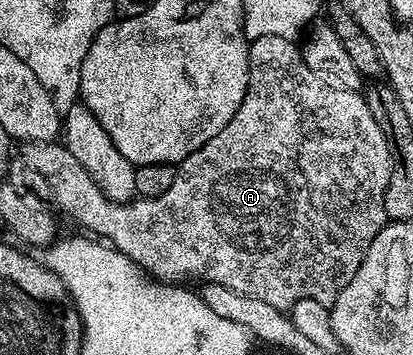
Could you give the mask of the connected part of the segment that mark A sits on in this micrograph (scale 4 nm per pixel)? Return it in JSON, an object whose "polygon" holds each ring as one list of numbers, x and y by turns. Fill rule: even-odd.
{"polygon":[[260,36,250,42,250,79,248,80,248,88,244,92,244,100,240,100,240,108,236,108,236,116,232,116,232,120,228,120,228,124,224,124,224,128,220,128,220,132,216,132,216,136,212,136,212,140,208,140,208,144,204,144,196,152,192,152,177,167,178,175,176,180,172,180,172,188,168,188,168,192,164,192,155,198,135,197,133,202,117,202,111,198,106,198,104,192,98,187,98,183,92,180,92,176,88,172,88,168,84,168,84,164,80,164,80,160,76,160,76,156,72,156,72,152,68,152,65,144,53,142,28,142,21,147,21,157,28,160,28,164,32,164,32,168,36,168,36,172,40,172,40,176,44,176,44,180,48,180,48,188,52,195,53,201,58,201,58,206,71,218,74,222,79,222,83,226,83,231,89,232,91,235,97,236,99,239,105,240,115,250,125,254,131,258,147,275,153,276,158,280,165,280,167,283,174,284,180,279,177,278,202,278,203,283,215,282,224,288,232,288,236,292,240,292,244,296,252,296,256,300,264,300,264,304,272,304,272,308,283,312,289,311,290,307,296,304,296,300,304,300,311,298,320,304,329,307,336,300,336,296,340,296,340,292,344,292,344,288,348,284,348,280,352,280,352,276,356,276,356,272,360,268,360,264,364,264,364,256,368,252,368,248,372,248,372,240,376,240,376,236,381,232,382,227,387,225,388,219,386,209,384,208,384,196,386,189,390,183,390,167,392,165,392,155,390,153,390,141,386,139,386,134,380,128,380,124,376,120,376,116,372,116,372,112,368,108,365,97,357,90,345,90,339,86,334,86,330,82,323,80,320,74,312,72,312,68,308,68,308,64,304,64,302,52,297,41,285,38,284,36]]}

